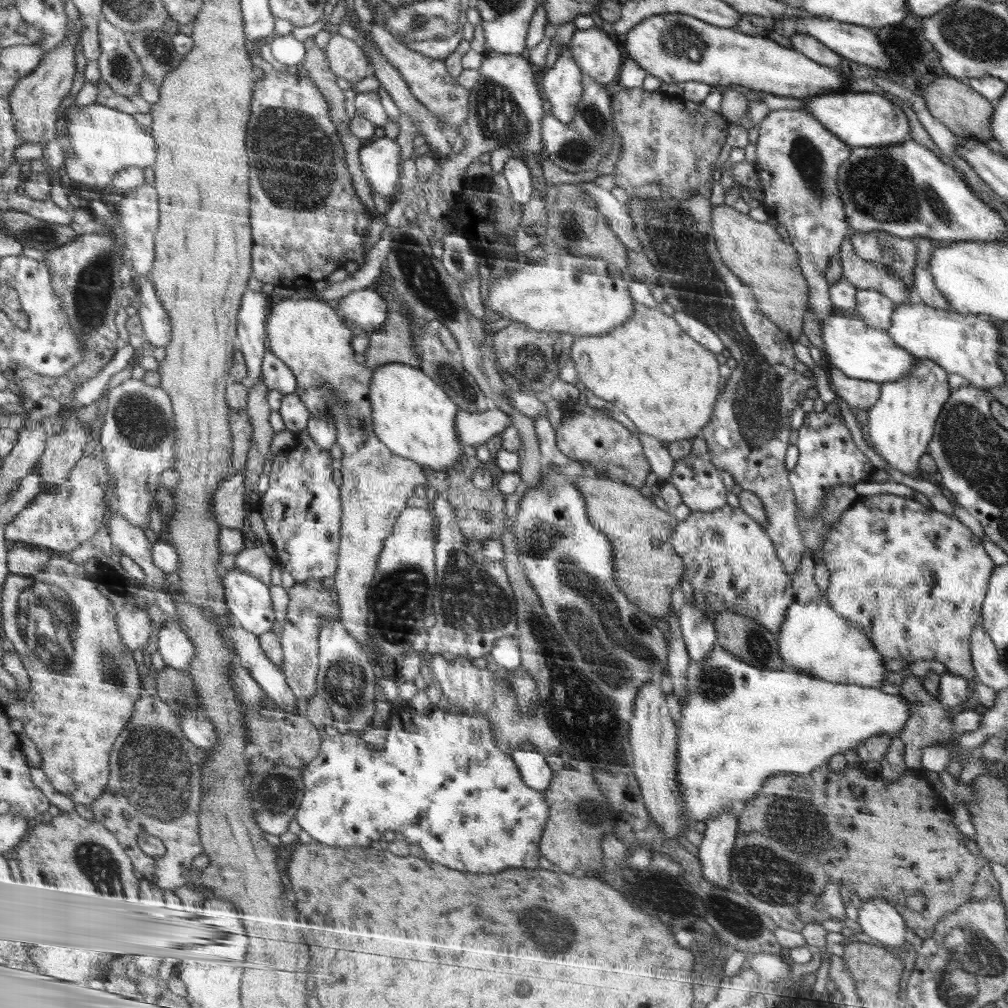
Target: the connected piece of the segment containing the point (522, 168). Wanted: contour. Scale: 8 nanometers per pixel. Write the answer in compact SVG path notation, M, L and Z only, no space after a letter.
M510 157L506 160L506 164L504 164L502 174L504 174L508 181L511 190L510 196L521 207L524 207L536 190L528 164L520 160L520 158Z

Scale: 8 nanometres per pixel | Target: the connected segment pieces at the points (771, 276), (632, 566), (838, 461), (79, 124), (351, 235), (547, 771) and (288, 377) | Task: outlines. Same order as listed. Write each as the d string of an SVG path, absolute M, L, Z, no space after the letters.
M727 205L713 208L715 239L723 262L754 292L760 308L790 338L802 336L804 317L810 308L810 284L800 272L799 256L784 244L776 228L767 222L756 222Z
M582 476L576 486L587 501L587 513L596 528L608 535L608 541L615 550L615 578L627 597L645 613L662 619L672 614L672 590L682 582L684 564L682 560L666 560L668 544L654 546L654 541L668 541L676 530L676 518L672 512L654 506L642 496L635 486L612 480L605 476Z
M825 410L810 411L805 413L804 423L797 430L796 446L799 457L796 466L792 468L791 483L799 513L814 519L822 511L824 497L828 496L836 485L850 485L854 488L858 482L866 480L874 472L875 467L856 446L841 416L834 416Z
M94 104L84 109L72 106L68 110L68 128L73 154L66 153L65 169L78 187L99 192L112 189L116 174L129 166L152 168L159 161L159 148L150 129L140 124L132 114L116 108Z
M263 47L256 48L252 54L252 62L256 63L264 71L264 76L258 79L254 84L254 92L252 92L253 99L253 116L251 117L252 126L248 125L248 136L252 130L252 138L248 138L248 154L252 154L252 198L251 198L251 223L252 223L252 272L254 278L266 284L273 284L278 288L293 288L294 290L300 288L312 288L317 280L327 280L326 276L332 274L334 270L345 266L350 258L362 258L362 234L368 228L368 214L367 208L363 206L363 200L360 199L354 184L352 183L351 172L347 164L346 150L342 150L343 144L338 140L338 130L334 130L335 123L331 118L328 118L329 106L324 102L326 98L322 98L319 86L308 76L298 76L289 74L285 68L276 66L274 62L268 58L264 52Z
M530 744L511 754L516 766L519 766L523 781L534 790L543 791L554 780L554 771L547 762L547 756Z
M265 352L261 372L262 381L268 385L268 388L276 389L284 396L295 392L297 380L294 373L272 352Z

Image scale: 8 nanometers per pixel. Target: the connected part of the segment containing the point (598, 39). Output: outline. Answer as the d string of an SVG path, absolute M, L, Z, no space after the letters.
M598 26L577 29L568 48L582 68L582 74L591 77L598 85L614 82L620 73L623 49L618 48L616 40Z

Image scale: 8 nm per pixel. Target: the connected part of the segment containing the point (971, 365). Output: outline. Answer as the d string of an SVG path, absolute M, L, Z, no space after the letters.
M914 300L896 307L892 324L887 328L895 342L904 350L911 351L919 360L929 359L944 371L960 374L972 386L992 389L1006 382L999 359L1002 358L1002 334L998 319L990 315L967 315L937 309Z

